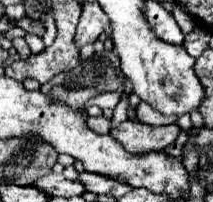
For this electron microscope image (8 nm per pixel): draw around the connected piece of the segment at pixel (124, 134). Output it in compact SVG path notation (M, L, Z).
M124 121L118 127L110 129L110 135L122 143L130 155L146 155L154 151L164 151L170 143L176 141L180 133L178 125L152 127L138 121Z

